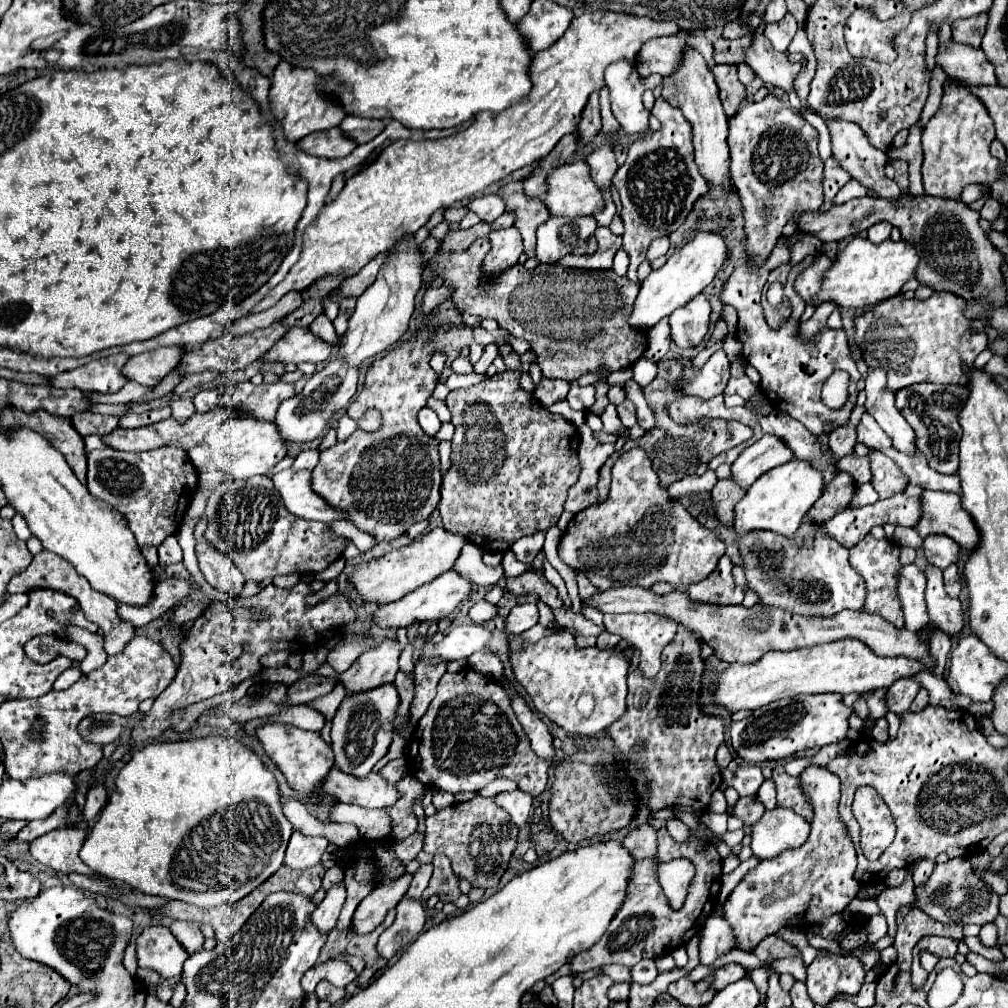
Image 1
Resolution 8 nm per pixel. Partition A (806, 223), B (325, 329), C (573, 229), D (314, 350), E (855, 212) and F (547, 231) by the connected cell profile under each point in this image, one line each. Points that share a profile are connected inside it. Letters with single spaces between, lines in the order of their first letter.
A E
B
C F
D

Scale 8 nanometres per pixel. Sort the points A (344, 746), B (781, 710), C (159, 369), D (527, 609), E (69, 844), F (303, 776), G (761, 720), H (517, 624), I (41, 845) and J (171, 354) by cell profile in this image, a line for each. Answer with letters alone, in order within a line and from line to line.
A
B G
C J
D H
E I
F

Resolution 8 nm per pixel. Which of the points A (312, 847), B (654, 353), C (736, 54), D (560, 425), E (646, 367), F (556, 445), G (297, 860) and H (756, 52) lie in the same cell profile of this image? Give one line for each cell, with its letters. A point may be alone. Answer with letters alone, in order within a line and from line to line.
A G
B
C
D F
E
H

